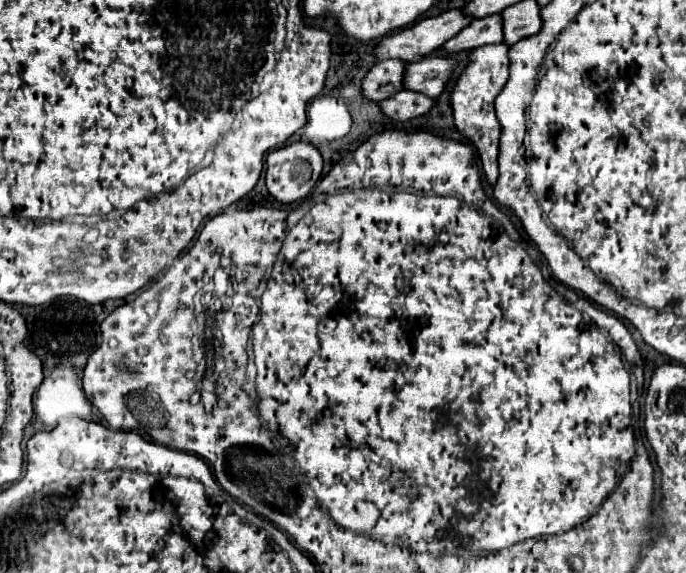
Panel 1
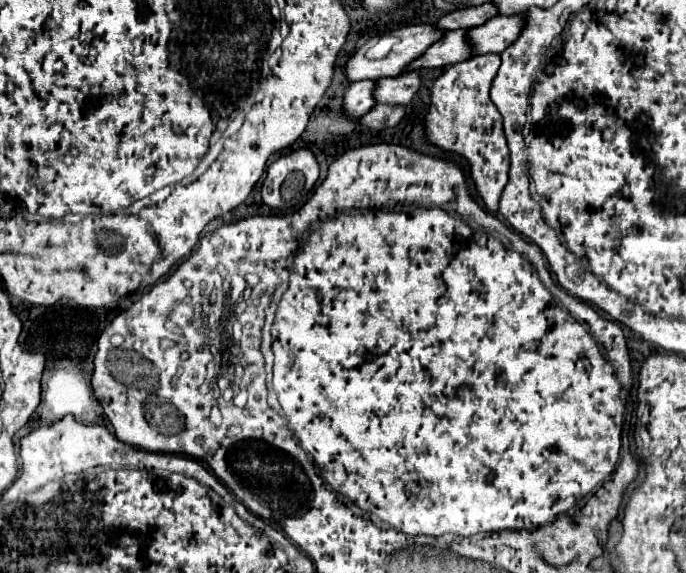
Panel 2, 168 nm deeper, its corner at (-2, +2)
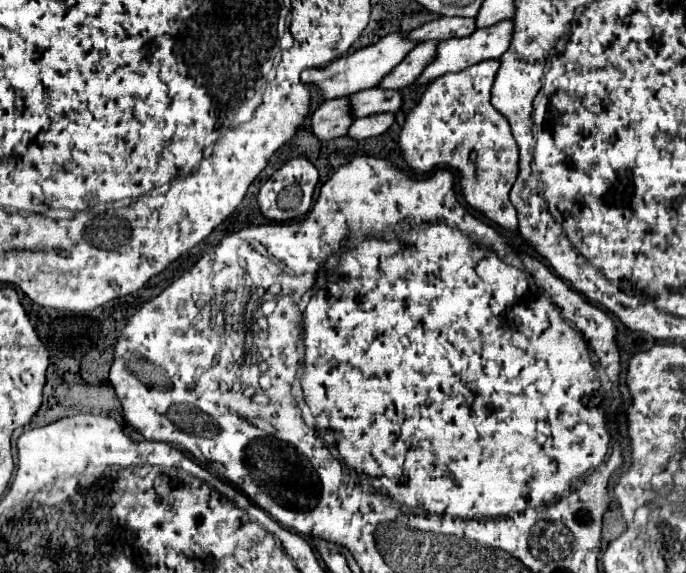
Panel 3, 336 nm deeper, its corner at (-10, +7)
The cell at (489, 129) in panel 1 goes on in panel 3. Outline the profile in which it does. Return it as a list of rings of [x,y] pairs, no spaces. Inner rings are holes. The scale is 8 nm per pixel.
[[[486,60],[482,64],[474,64],[472,68],[466,68],[464,72],[448,72],[440,78],[436,78],[416,104],[406,116],[406,124],[400,130],[400,146],[402,146],[402,156],[408,168],[415,175],[425,175],[430,173],[432,168],[454,168],[462,174],[462,192],[468,207],[472,210],[482,212],[486,218],[494,220],[496,224],[504,228],[516,230],[518,220],[516,220],[516,210],[508,198],[512,184],[516,182],[518,176],[518,144],[510,132],[508,120],[496,112],[490,104],[490,88],[492,80],[496,78],[496,72],[500,68],[498,60]]]

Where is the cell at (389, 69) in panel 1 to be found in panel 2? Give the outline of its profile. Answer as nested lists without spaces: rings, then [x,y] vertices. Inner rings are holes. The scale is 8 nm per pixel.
[[[372,81],[350,83],[350,87],[344,93],[344,101],[342,101],[342,111],[348,119],[360,119],[374,107],[372,89],[374,89]]]

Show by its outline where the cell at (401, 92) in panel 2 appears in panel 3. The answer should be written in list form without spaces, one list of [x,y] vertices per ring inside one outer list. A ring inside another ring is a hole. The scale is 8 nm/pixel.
[[[380,86],[356,92],[352,96],[352,114],[356,118],[380,114],[380,112],[398,112],[402,106],[402,90],[386,90]]]

